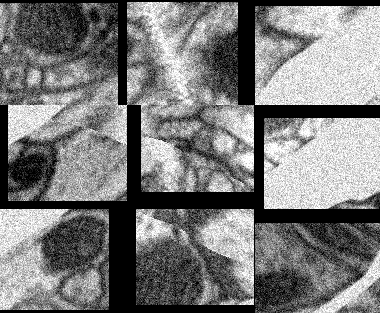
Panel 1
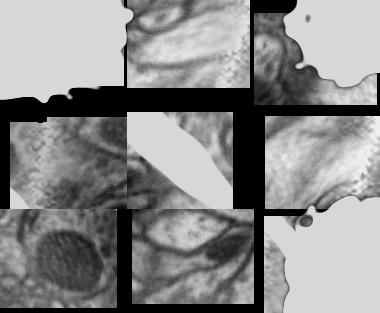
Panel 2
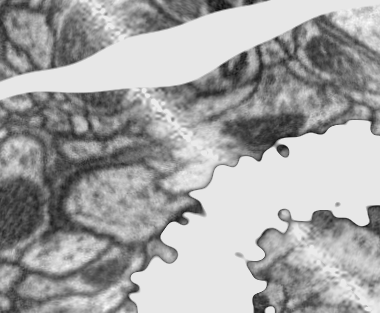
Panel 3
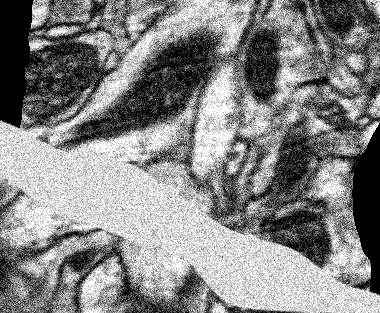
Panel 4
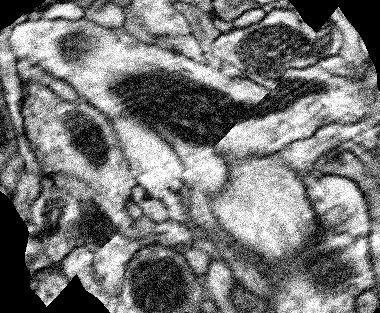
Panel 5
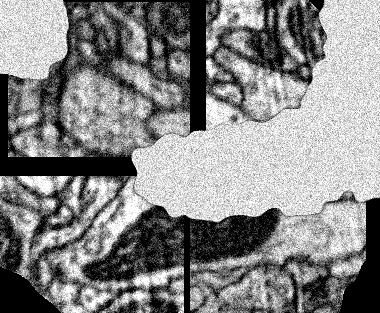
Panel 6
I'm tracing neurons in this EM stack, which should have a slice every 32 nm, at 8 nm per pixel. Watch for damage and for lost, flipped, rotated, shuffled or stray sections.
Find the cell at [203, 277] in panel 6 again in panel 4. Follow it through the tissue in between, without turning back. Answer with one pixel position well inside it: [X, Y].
[135, 19]

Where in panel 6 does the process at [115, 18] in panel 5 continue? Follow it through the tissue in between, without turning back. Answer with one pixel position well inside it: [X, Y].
[304, 275]

